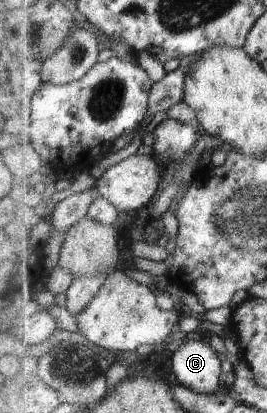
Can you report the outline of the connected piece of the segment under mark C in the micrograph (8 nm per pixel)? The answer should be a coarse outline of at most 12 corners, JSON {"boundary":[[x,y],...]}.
{"boundary":[[184,335],[171,359],[179,384],[206,395],[223,387],[223,361]]}

